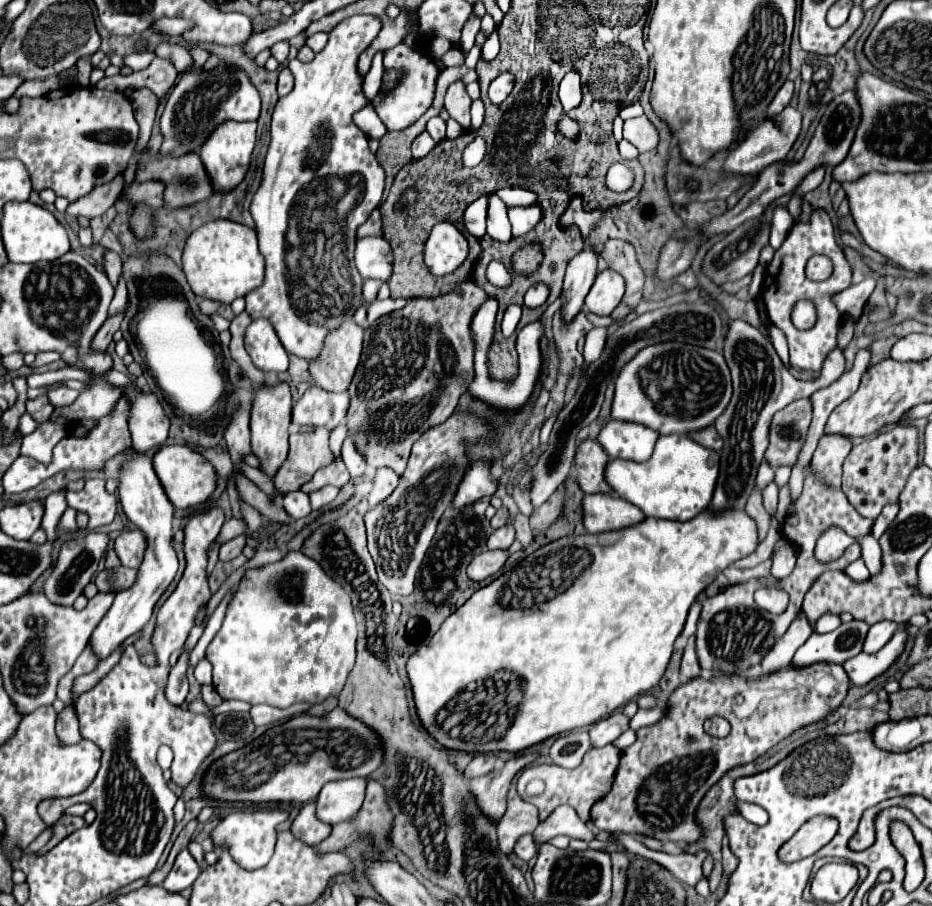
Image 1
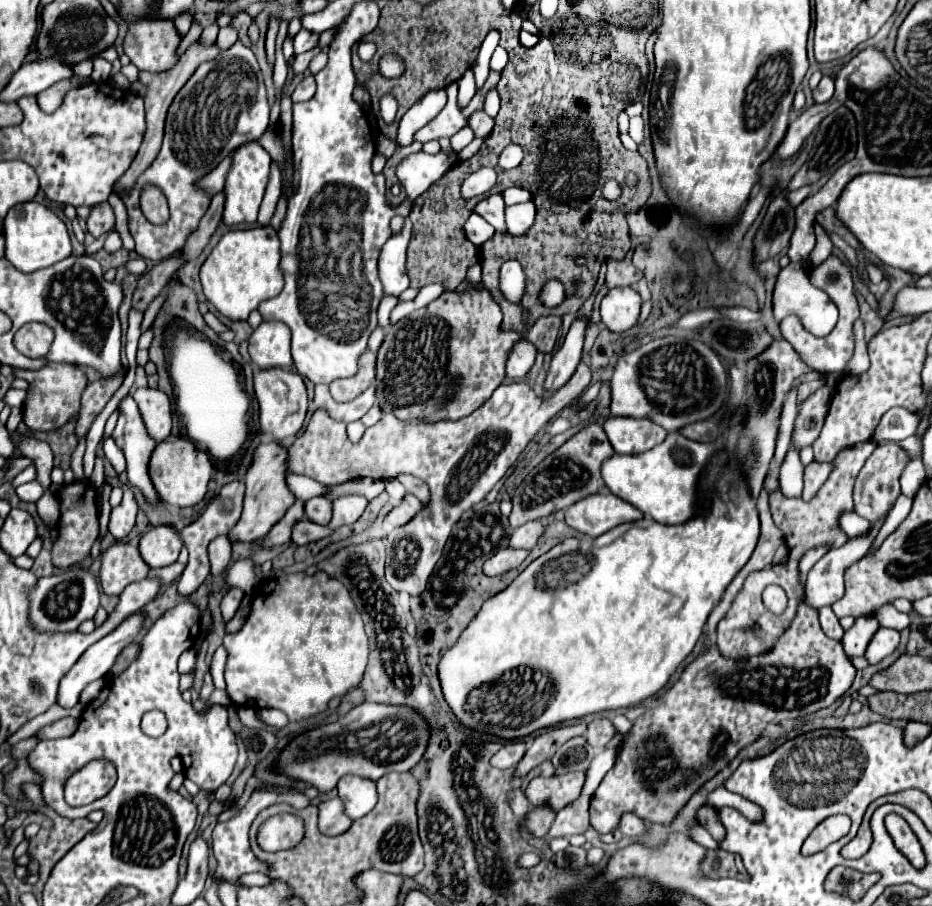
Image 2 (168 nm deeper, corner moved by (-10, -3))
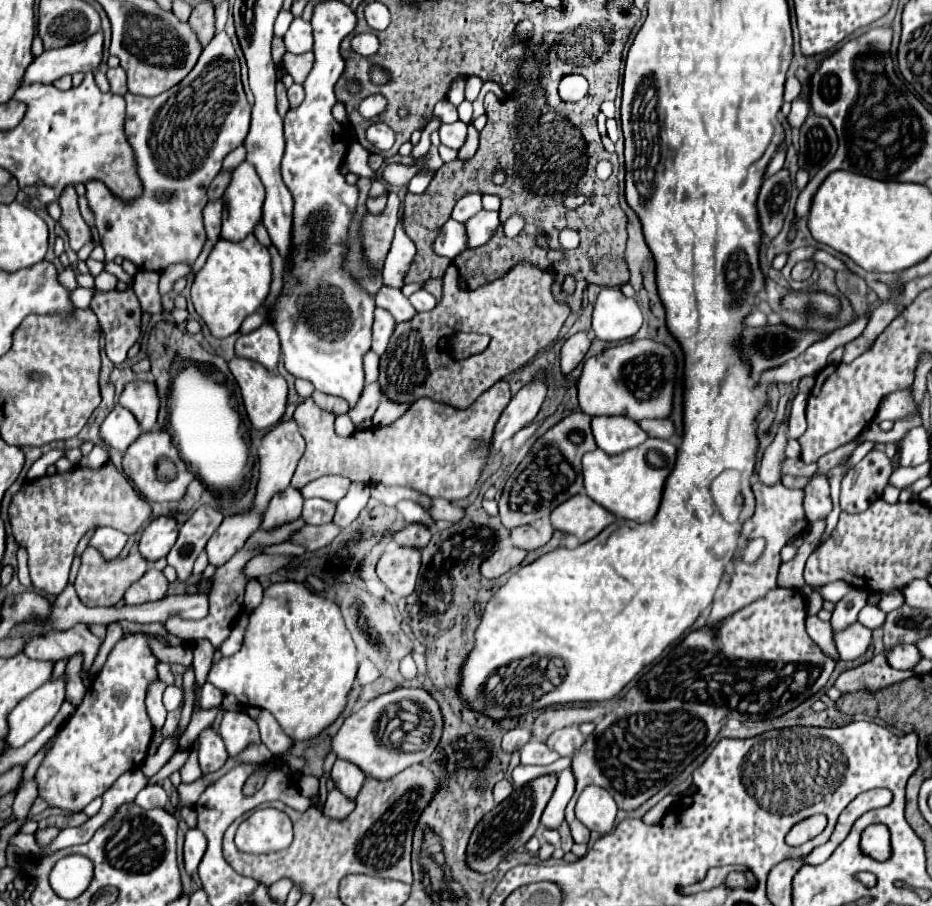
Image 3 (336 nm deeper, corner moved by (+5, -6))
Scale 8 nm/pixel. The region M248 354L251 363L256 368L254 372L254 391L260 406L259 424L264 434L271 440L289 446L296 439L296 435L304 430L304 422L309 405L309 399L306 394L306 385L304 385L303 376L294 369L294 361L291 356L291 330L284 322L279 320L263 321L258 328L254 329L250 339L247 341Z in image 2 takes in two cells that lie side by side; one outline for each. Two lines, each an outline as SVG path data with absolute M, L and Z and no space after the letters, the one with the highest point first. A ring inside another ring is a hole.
M279 320L263 321L247 341L248 354L256 369L283 368L291 370L291 330Z
M283 368L256 369L254 372L254 391L260 406L259 424L264 434L271 440L289 446L296 435L304 430L304 422L309 405L303 376L295 369Z

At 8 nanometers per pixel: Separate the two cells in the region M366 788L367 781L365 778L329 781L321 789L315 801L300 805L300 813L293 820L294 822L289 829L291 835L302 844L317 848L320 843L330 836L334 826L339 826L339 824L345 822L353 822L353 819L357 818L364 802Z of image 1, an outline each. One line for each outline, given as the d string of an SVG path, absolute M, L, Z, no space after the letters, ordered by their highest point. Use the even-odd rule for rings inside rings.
M365 778L329 781L315 800L316 817L333 828L353 822L363 805L366 788Z
M315 801L300 805L299 809L300 813L289 829L291 835L302 844L317 848L330 836L333 827L318 820L315 814Z

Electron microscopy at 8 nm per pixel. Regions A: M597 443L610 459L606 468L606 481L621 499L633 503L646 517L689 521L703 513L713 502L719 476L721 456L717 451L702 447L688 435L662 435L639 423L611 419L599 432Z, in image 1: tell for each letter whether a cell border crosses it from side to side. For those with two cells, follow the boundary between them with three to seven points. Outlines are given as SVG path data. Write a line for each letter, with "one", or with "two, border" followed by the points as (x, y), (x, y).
A: two, border (660, 436), (654, 445), (652, 454), (645, 461), (635, 462), (624, 458), (610, 460)

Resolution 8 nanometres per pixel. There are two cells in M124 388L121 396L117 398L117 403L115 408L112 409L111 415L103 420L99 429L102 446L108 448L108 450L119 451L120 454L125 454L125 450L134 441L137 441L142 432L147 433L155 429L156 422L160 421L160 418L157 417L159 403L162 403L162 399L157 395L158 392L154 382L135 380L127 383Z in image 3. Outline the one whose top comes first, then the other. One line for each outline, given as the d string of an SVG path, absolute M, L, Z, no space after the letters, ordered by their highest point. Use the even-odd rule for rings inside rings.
M135 380L127 383L124 388L121 396L117 398L117 403L133 413L142 432L154 430L156 422L160 421L157 411L159 403L162 403L162 399L157 395L155 383Z
M116 403L111 415L103 420L99 429L102 446L125 454L125 450L137 441L142 429L131 411Z

